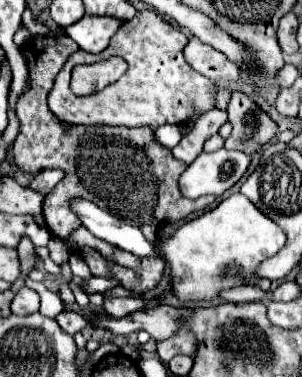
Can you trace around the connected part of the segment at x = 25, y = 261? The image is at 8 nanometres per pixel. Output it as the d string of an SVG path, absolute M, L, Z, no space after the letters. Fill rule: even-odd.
M23 237L21 243L17 245L17 251L19 251L19 261L21 261L21 271L23 271L23 279L29 275L29 271L35 267L35 249L33 249L33 243L29 241L29 237Z

